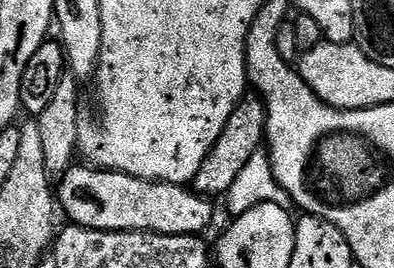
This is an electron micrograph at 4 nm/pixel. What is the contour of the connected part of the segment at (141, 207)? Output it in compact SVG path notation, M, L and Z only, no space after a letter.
M93 165L69 167L56 183L56 203L76 227L93 231L147 231L161 235L197 235L214 219L214 207L209 198L198 195L181 183L157 183L155 179L141 179L123 171L103 171Z

